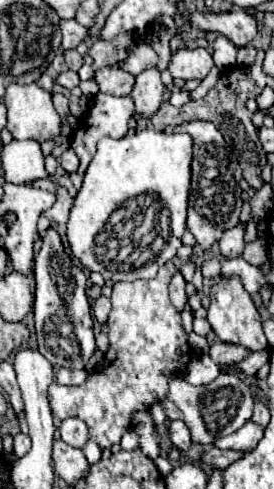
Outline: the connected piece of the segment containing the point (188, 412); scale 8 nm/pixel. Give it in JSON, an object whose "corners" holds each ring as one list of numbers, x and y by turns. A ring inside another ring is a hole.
{"corners":[[169,373,169,391,165,395,165,413,169,419,181,419,189,425,193,443,211,445,215,439,225,437,251,419,253,395,249,385,235,373,219,373,209,385,191,385,181,373]]}

